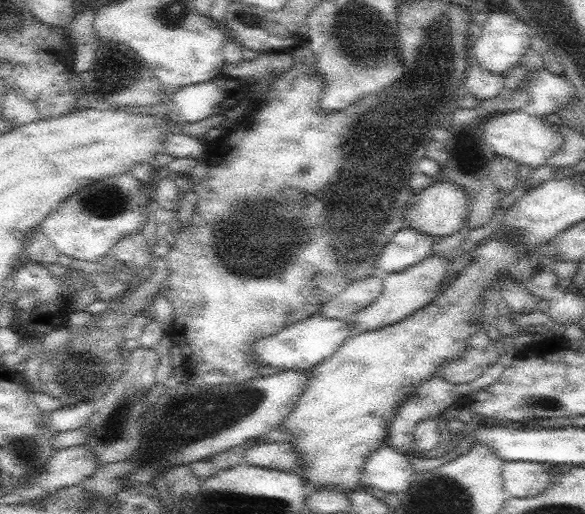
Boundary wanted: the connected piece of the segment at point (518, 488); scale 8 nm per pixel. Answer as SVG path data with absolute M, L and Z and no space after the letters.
M505 461L502 470L505 490L513 498L539 496L553 483L545 464L527 461Z

